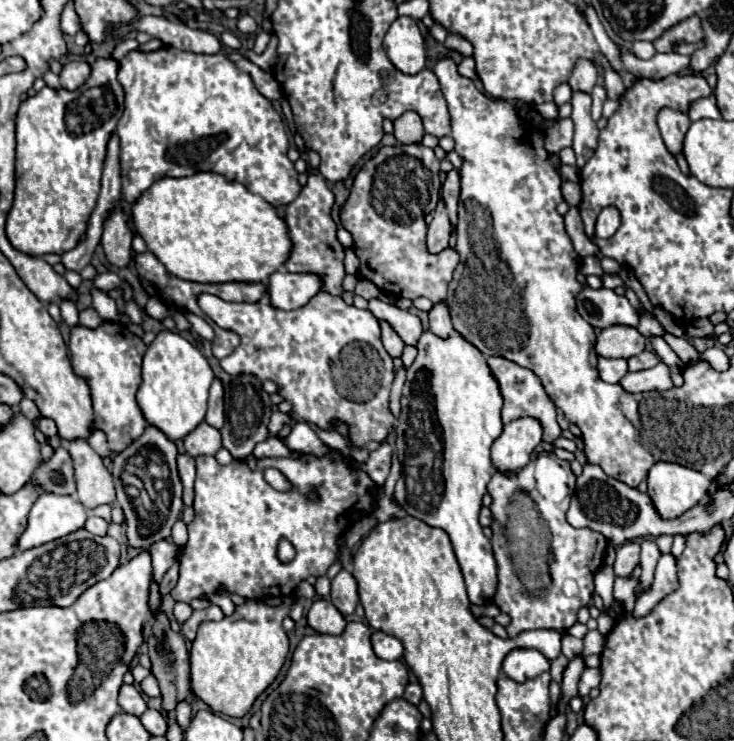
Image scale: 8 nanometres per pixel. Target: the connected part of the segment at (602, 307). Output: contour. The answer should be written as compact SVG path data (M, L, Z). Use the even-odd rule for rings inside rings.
M585 286L577 296L577 310L593 328L609 328L615 324L635 328L639 324L639 316L629 300L607 288L593 290Z

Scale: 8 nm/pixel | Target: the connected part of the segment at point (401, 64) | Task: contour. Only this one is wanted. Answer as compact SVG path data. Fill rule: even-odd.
M399 16L387 30L383 48L389 60L405 74L417 74L427 64L425 40L417 22L409 16Z

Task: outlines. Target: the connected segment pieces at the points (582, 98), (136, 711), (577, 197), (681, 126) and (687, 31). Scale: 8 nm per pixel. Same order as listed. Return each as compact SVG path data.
M573 92L571 104L573 104L571 120L575 124L573 150L575 150L575 156L577 156L577 168L583 168L583 164L593 156L593 152L597 148L599 128L589 114L589 108L591 108L591 96L589 94Z
M123 684L123 688L119 690L119 706L121 706L121 710L125 710L133 716L141 716L147 710L147 704L145 704L141 692L129 684Z
M563 182L561 184L561 192L563 192L563 200L569 204L569 206L577 206L581 202L581 188L577 182Z
M661 108L657 116L657 124L661 130L663 142L683 142L691 120L685 112L675 112L673 108Z
M691 16L683 22L679 22L677 26L669 28L661 38L657 38L653 42L657 52L671 52L671 48L675 44L697 44L703 40L703 28L701 28L701 20L697 16Z

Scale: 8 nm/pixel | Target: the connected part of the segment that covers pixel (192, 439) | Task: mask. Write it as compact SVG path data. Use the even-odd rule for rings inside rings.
M201 422L195 430L191 430L183 438L185 450L189 456L201 456L201 454L215 454L221 448L221 432L207 422Z

